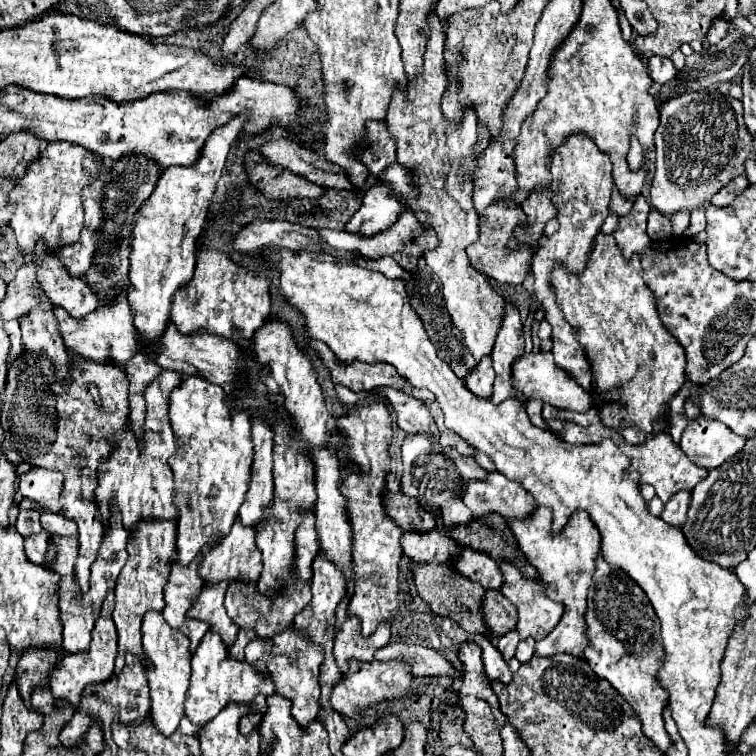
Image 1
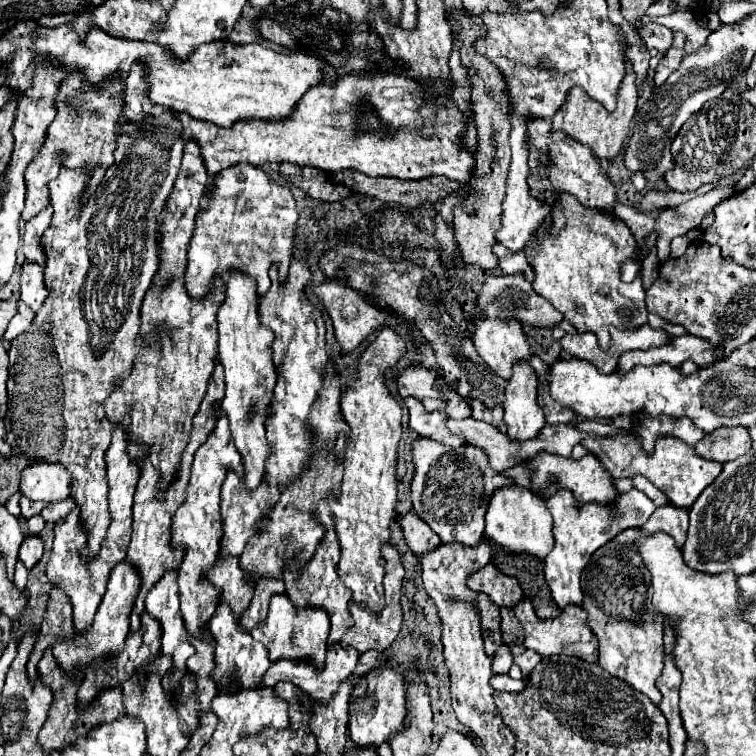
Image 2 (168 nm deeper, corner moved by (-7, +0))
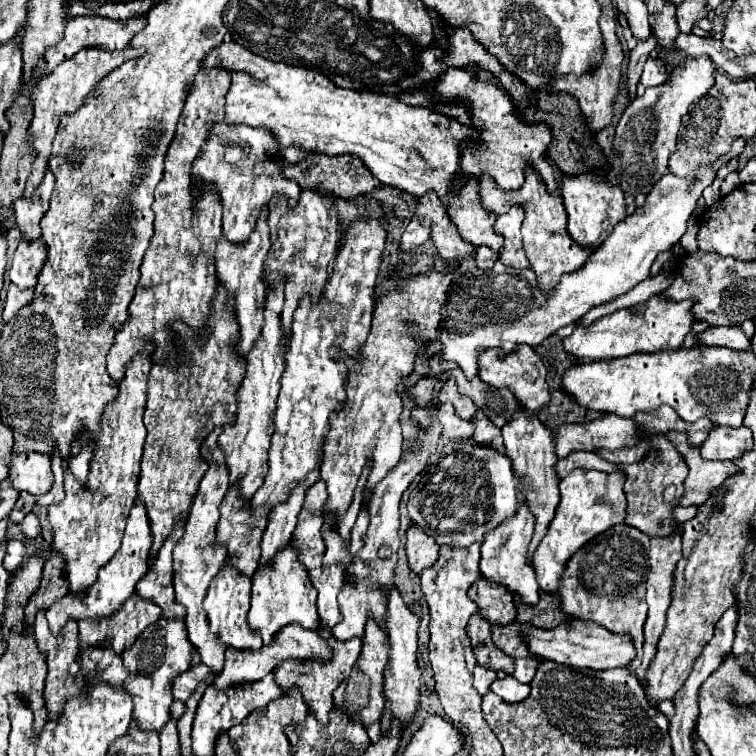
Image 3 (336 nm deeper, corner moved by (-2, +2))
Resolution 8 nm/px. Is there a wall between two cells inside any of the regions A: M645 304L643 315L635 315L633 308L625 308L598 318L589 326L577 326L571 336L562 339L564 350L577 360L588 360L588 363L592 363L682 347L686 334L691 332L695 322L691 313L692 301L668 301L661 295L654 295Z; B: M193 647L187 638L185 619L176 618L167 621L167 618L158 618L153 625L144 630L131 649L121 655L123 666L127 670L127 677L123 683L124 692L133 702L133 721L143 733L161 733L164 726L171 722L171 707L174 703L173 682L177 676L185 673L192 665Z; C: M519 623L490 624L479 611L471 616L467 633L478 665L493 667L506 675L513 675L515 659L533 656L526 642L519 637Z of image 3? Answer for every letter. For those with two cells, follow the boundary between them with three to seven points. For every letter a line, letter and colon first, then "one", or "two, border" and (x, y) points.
A: one
B: one
C: two, border (491, 625), (490, 630), (493, 643), (514, 659)

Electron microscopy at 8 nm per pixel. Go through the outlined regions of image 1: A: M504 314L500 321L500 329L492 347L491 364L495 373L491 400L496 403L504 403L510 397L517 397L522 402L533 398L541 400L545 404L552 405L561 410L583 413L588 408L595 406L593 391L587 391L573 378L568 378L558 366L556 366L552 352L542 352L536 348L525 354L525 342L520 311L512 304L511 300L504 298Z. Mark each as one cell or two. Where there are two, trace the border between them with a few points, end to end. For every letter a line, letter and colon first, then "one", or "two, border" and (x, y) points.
A: two, border (523, 353), (511, 364), (510, 383), (520, 395), (527, 399)

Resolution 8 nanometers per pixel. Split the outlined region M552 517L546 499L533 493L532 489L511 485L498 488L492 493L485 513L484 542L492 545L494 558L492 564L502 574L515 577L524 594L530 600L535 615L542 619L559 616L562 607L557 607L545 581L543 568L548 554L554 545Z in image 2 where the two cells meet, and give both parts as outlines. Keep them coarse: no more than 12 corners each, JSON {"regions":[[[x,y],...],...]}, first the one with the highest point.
{"regions":[[[511,485],[492,493],[484,542],[545,563],[554,545],[546,499]],[[492,547],[492,564],[515,577],[542,619],[559,616],[535,558],[502,555]]]}

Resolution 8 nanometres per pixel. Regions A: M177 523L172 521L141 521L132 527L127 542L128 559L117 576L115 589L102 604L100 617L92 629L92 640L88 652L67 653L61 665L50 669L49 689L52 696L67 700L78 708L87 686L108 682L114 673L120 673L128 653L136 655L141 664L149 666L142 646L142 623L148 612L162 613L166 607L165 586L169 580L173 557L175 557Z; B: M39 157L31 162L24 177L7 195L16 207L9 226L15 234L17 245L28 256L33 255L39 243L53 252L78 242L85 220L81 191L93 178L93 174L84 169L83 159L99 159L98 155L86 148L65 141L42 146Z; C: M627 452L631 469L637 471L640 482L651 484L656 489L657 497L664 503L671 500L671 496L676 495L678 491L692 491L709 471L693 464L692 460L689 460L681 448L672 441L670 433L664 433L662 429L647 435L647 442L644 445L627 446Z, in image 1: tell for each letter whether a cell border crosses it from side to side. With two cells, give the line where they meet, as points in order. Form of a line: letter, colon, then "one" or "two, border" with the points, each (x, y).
A: two, border (113, 591), (114, 604), (111, 617), (117, 635), (117, 648), (114, 660), (115, 672)
B: one
C: one

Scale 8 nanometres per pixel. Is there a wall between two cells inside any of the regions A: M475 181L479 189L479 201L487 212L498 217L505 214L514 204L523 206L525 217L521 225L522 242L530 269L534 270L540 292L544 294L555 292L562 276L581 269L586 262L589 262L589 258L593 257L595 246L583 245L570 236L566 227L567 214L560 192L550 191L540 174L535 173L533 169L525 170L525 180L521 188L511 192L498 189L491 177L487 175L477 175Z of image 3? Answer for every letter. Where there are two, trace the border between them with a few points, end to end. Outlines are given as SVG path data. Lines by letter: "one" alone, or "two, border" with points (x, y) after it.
A: one

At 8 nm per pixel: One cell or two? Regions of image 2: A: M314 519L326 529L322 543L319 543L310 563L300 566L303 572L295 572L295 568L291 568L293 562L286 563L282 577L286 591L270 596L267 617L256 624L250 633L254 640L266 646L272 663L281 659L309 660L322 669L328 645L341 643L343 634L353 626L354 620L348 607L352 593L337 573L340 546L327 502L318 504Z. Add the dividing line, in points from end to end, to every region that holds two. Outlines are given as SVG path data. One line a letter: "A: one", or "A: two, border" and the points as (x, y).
A: two, border (285, 591), (296, 605), (320, 606), (326, 612), (329, 619), (326, 640), (328, 644)

